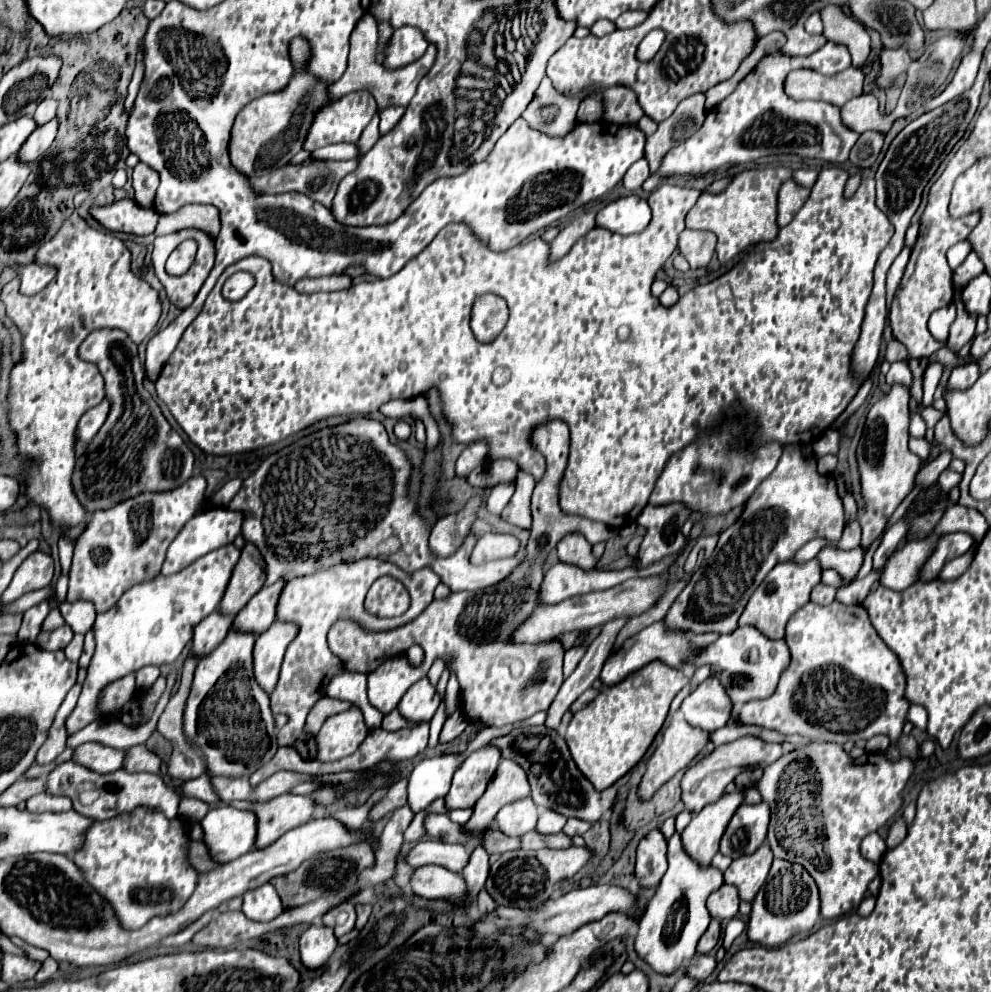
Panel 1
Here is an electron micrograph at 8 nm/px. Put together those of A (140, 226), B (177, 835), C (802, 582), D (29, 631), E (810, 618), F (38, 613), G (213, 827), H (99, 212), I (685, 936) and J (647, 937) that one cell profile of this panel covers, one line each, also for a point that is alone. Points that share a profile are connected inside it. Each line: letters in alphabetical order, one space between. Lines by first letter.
A H
B
C
D F
E
G
I J

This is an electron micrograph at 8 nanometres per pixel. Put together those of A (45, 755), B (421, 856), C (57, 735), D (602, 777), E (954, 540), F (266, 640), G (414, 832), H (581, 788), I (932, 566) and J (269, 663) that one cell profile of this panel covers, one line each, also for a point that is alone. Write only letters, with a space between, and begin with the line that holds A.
A C
B
D
E I
F J
G
H

